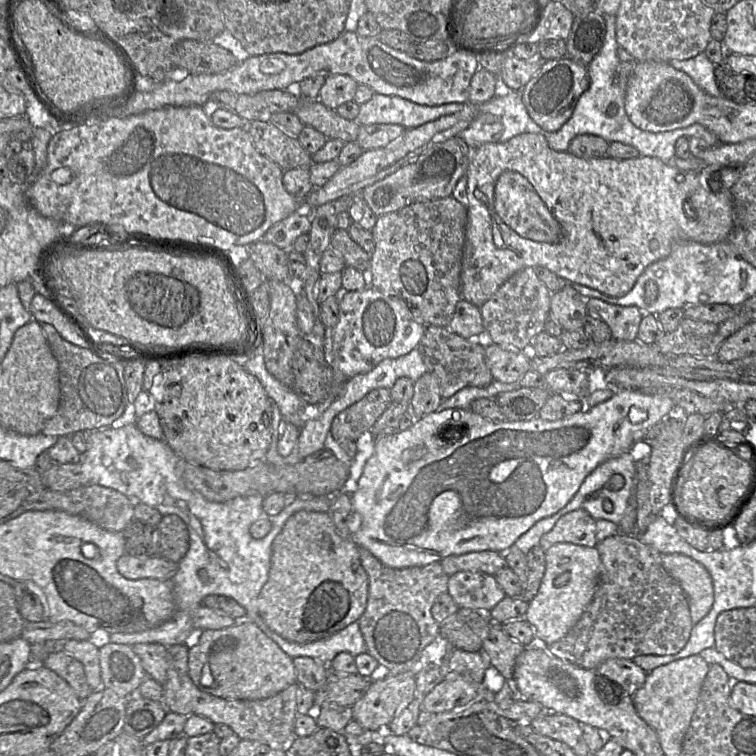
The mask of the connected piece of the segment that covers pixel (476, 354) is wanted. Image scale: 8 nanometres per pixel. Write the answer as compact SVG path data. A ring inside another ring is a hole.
M427 325L426 332L417 348L419 348L427 371L435 374L439 380L443 399L448 399L465 387L485 387L493 381L492 373L486 362L485 342L483 339L466 339L451 331L448 327Z

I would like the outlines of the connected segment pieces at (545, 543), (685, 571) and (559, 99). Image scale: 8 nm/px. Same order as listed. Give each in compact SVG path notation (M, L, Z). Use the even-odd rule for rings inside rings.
M581 508L573 510L558 519L554 527L541 537L539 546L547 550L562 542L595 547L598 542L596 520Z
M661 554L661 561L666 572L684 591L695 625L709 613L714 602L711 575L702 564L682 554Z
M569 57L545 61L540 71L520 90L529 116L543 130L555 132L571 117L580 96L589 86L588 66Z

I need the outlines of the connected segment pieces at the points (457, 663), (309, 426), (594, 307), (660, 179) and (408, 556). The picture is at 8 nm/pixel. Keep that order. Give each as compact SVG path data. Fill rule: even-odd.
M451 647L440 665L445 678L459 675L472 684L482 684L484 672L489 666L490 661L482 650L468 652Z
M320 415L316 419L308 420L300 428L297 449L301 459L324 448L332 421L330 415Z
M597 298L587 300L588 314L603 320L610 328L612 339L636 341L643 312L635 306L609 304Z
M535 133L520 134L504 143L485 143L479 146L477 149L472 150L469 166L467 169L467 176L468 176L467 225L466 225L466 238L465 238L461 274L460 274L460 293L462 299L473 303L478 307L481 307L487 300L489 300L494 295L494 293L500 288L500 286L516 272L526 267L535 267L535 266L546 267L553 273L566 279L569 282L574 282L586 286L588 288L595 289L607 296L615 297L615 298L623 297L633 289L639 276L650 264L662 260L667 256L669 256L673 246L676 243L683 242L683 241L693 241L701 244L719 243L727 239L728 235L730 234L733 228L733 196L731 190L730 189L721 190L722 188L721 186L719 186L721 192L716 192L716 191L712 192L708 187L708 185L706 184L705 180L701 179L701 171L680 171L676 167L669 166L667 163L663 162L659 158L649 157L649 156L639 156L637 158L632 158L632 159L614 159L611 157L581 158L569 153L568 151L558 152L551 149L550 146L548 145L547 140L541 134L535 134Z
M615 389L615 394L613 397L611 397L609 400L602 402L598 405L595 405L593 407L587 407L585 410L575 413L573 415L567 416L565 418L562 418L557 421L547 421L542 419L541 417L536 417L531 420L524 420L524 421L492 421L489 420L475 412L473 412L471 409L460 409L460 408L450 408L450 409L443 409L443 410L437 410L435 412L426 414L422 416L421 418L418 418L416 422L408 429L403 431L397 431L390 435L384 435L382 437L377 437L375 442L375 449L372 454L372 456L367 459L361 476L358 479L358 486L355 492L353 492L350 495L351 502L352 502L352 512L358 513L361 517L361 524L360 527L353 533L349 534L350 539L359 547L364 548L368 550L370 553L372 553L381 563L384 565L395 568L395 569L403 569L403 568L410 568L410 567L421 567L425 566L434 562L440 562L444 558L448 556L456 556L461 554L466 554L469 552L478 552L478 551L495 551L502 554L505 554L506 551L512 547L516 540L523 535L526 531L528 531L537 521L552 516L553 514L557 513L560 509L566 506L568 502L575 496L575 494L578 492L580 486L582 485L584 479L595 470L595 468L600 465L601 463L617 457L623 453L629 452L630 449L633 447L633 445L638 442L645 434L646 432L655 424L660 422L661 420L665 419L666 417L672 415L676 412L676 407L672 399L666 396L661 395L648 395L640 392L638 389ZM454 435L454 441L450 443L449 439L452 438ZM415 446L423 446L427 449L426 454L420 458L419 460L416 460L411 463L404 463L402 460L402 453L404 450L415 447Z

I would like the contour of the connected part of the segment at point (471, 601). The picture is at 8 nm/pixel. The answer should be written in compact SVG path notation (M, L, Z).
M461 571L450 576L447 593L459 608L484 613L489 613L506 597L494 575L472 571Z

